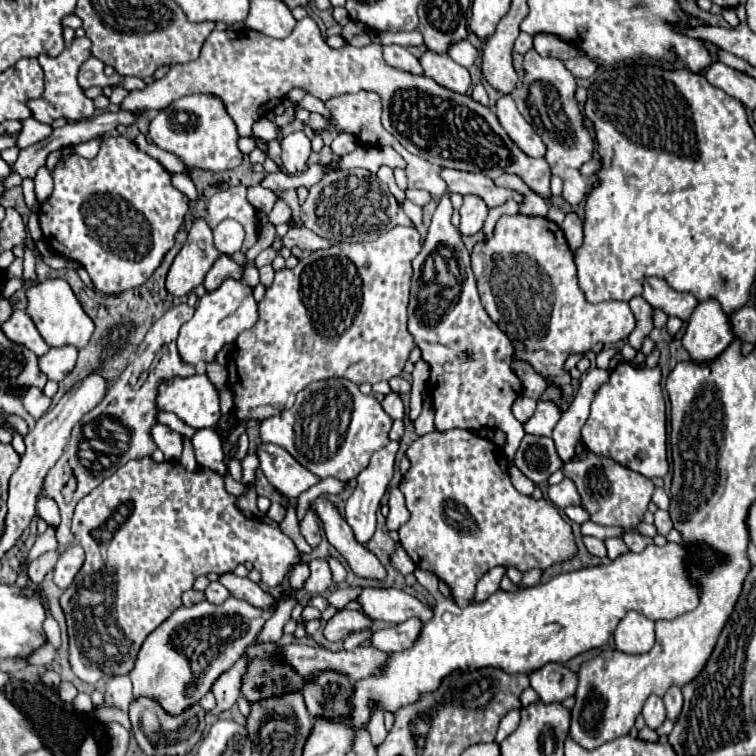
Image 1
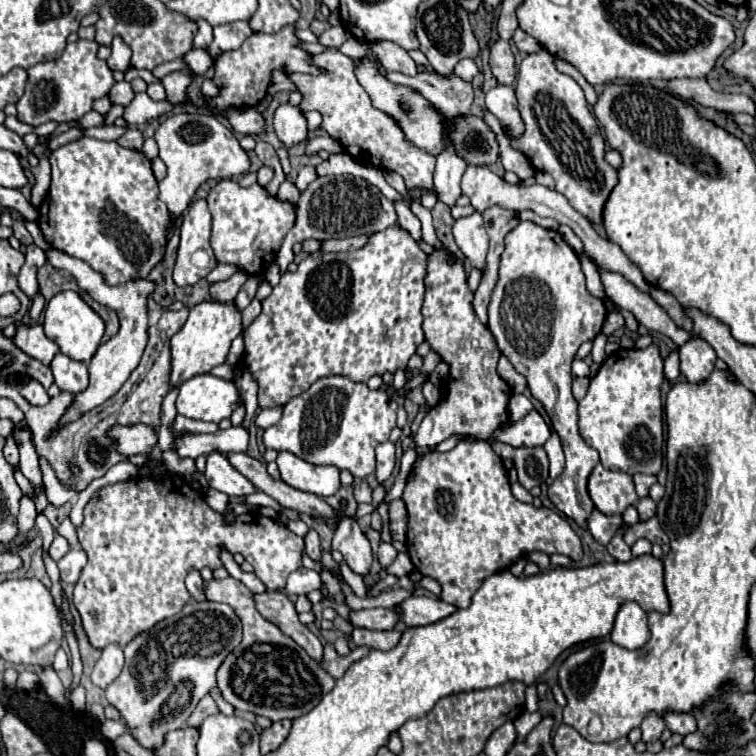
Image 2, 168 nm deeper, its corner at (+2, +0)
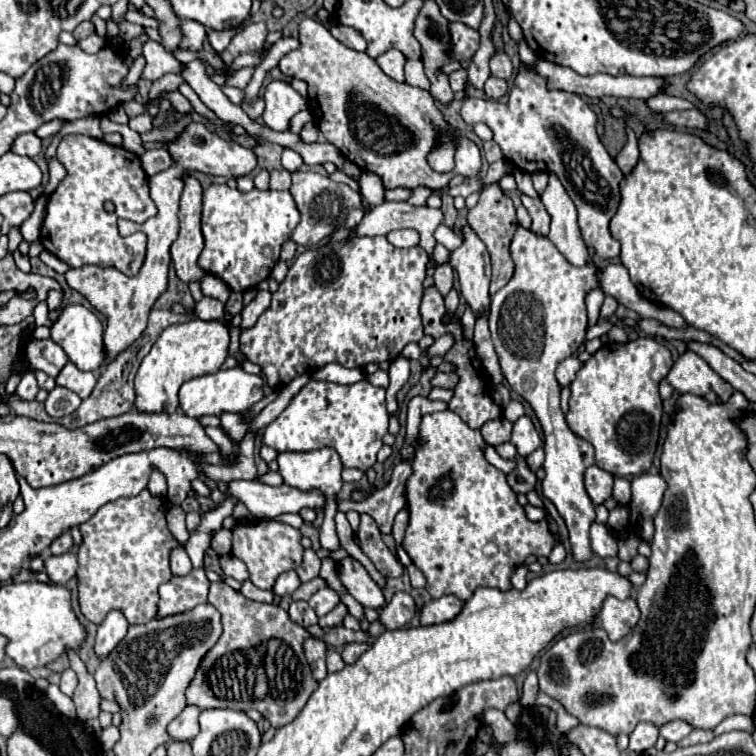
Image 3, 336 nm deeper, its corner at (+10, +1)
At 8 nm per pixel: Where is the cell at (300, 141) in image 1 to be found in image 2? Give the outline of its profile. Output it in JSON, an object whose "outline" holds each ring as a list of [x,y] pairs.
{"outline":[[[290,104],[280,106],[274,116],[274,130],[286,148],[292,148],[308,140],[308,126],[298,106],[296,108]]]}

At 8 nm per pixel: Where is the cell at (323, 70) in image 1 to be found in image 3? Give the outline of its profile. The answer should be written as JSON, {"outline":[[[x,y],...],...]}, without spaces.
{"outline":[[[252,23],[246,29],[242,29],[238,35],[234,35],[232,43],[228,45],[228,49],[224,53],[220,53],[220,57],[224,59],[226,65],[232,63],[232,59],[240,53],[254,53],[260,51],[264,45],[264,37],[268,35],[268,29],[264,23]]]}

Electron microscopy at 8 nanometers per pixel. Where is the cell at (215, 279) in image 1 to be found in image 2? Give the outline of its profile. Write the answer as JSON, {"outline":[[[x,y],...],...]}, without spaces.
{"outline":[[[238,270],[228,280],[220,280],[220,282],[210,284],[212,300],[216,300],[216,302],[232,302],[246,280],[248,280],[248,274],[244,270]]]}

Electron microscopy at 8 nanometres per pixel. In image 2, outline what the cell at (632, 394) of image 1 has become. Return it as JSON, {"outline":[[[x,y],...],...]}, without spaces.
{"outline":[[[652,344],[646,350],[620,348],[602,362],[602,368],[590,380],[588,394],[578,402],[580,434],[600,454],[608,470],[626,474],[658,474],[662,468],[662,366],[664,360]]]}

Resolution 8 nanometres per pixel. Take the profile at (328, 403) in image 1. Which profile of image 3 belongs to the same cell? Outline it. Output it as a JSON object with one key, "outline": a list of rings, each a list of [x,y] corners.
{"outline":[[[310,379],[308,385],[290,401],[290,405],[264,429],[262,443],[284,451],[312,451],[320,447],[332,447],[342,457],[344,467],[356,467],[366,471],[376,463],[382,437],[388,431],[386,391],[372,383],[358,381],[354,385],[338,385]]]}

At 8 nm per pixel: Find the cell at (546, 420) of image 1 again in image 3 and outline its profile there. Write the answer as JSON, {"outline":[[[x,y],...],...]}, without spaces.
{"outline":[[[520,417],[516,423],[514,423],[514,429],[512,429],[512,445],[518,449],[518,455],[526,457],[530,455],[534,449],[542,447],[542,439],[538,435],[538,431],[534,429],[530,417]]]}

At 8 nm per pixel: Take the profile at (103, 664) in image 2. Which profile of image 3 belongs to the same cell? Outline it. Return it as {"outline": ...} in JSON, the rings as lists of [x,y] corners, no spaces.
{"outline":[[[112,609],[106,619],[98,625],[98,635],[96,635],[96,653],[100,657],[106,657],[118,643],[120,639],[124,639],[128,629],[128,621],[124,617],[122,611]]]}

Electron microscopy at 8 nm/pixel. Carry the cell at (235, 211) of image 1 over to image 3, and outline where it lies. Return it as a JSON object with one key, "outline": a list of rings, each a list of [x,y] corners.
{"outline":[[[210,185],[204,191],[202,209],[202,235],[204,249],[198,265],[204,273],[220,277],[230,291],[254,289],[260,281],[268,279],[272,267],[280,257],[280,247],[290,239],[300,223],[300,211],[290,191],[258,191],[242,193],[228,185]]]}

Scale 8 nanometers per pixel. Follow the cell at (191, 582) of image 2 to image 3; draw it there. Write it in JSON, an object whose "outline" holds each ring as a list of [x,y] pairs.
{"outline":[[[176,545],[170,551],[170,569],[174,575],[188,575],[188,571],[192,569],[192,563],[182,545]]]}

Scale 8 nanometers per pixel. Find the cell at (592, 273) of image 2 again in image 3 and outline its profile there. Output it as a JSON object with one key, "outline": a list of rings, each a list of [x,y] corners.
{"outline":[[[596,289],[596,291],[588,293],[588,299],[586,299],[586,305],[588,305],[588,327],[598,323],[602,301],[604,301],[604,291],[602,289]]]}

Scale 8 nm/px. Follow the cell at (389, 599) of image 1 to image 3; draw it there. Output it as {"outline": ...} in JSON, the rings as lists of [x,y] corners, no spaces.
{"outline":[[[444,595],[440,599],[430,601],[428,605],[424,605],[422,613],[420,613],[420,623],[422,625],[438,625],[438,623],[446,623],[452,621],[464,607],[464,601],[454,597],[454,595]]]}

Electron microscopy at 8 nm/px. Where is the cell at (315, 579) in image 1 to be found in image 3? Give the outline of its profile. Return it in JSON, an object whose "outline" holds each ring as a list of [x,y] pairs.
{"outline":[[[286,571],[284,575],[280,575],[272,587],[274,595],[284,597],[284,595],[292,595],[296,589],[300,587],[300,579],[296,575],[296,571]]]}

